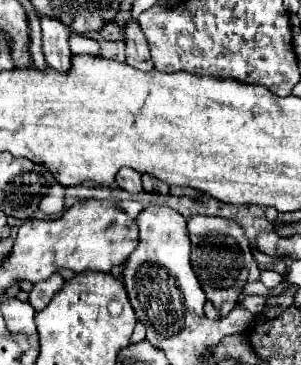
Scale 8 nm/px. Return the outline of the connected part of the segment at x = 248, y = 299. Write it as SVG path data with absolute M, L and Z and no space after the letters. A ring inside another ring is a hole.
M242 295L240 301L238 301L238 305L240 305L242 309L248 309L248 311L254 313L254 315L262 313L264 303L266 303L266 301L264 301L262 297L256 297L256 295Z

